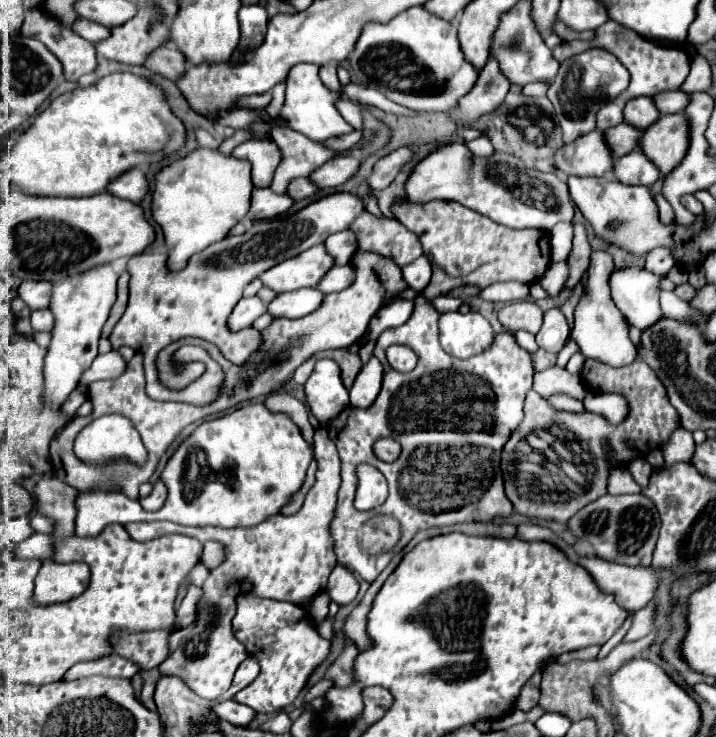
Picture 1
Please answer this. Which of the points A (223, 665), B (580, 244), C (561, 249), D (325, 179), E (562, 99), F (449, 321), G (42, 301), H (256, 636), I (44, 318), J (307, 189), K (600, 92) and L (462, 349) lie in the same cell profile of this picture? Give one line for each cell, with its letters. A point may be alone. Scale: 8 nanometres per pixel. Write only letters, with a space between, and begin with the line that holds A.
A
B
C
D
E K
F L
G
H
I
J

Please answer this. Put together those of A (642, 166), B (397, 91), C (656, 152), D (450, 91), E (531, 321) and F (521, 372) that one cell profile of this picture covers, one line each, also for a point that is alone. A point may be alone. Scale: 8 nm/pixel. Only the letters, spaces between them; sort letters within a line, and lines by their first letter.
A
B D
C
E
F

